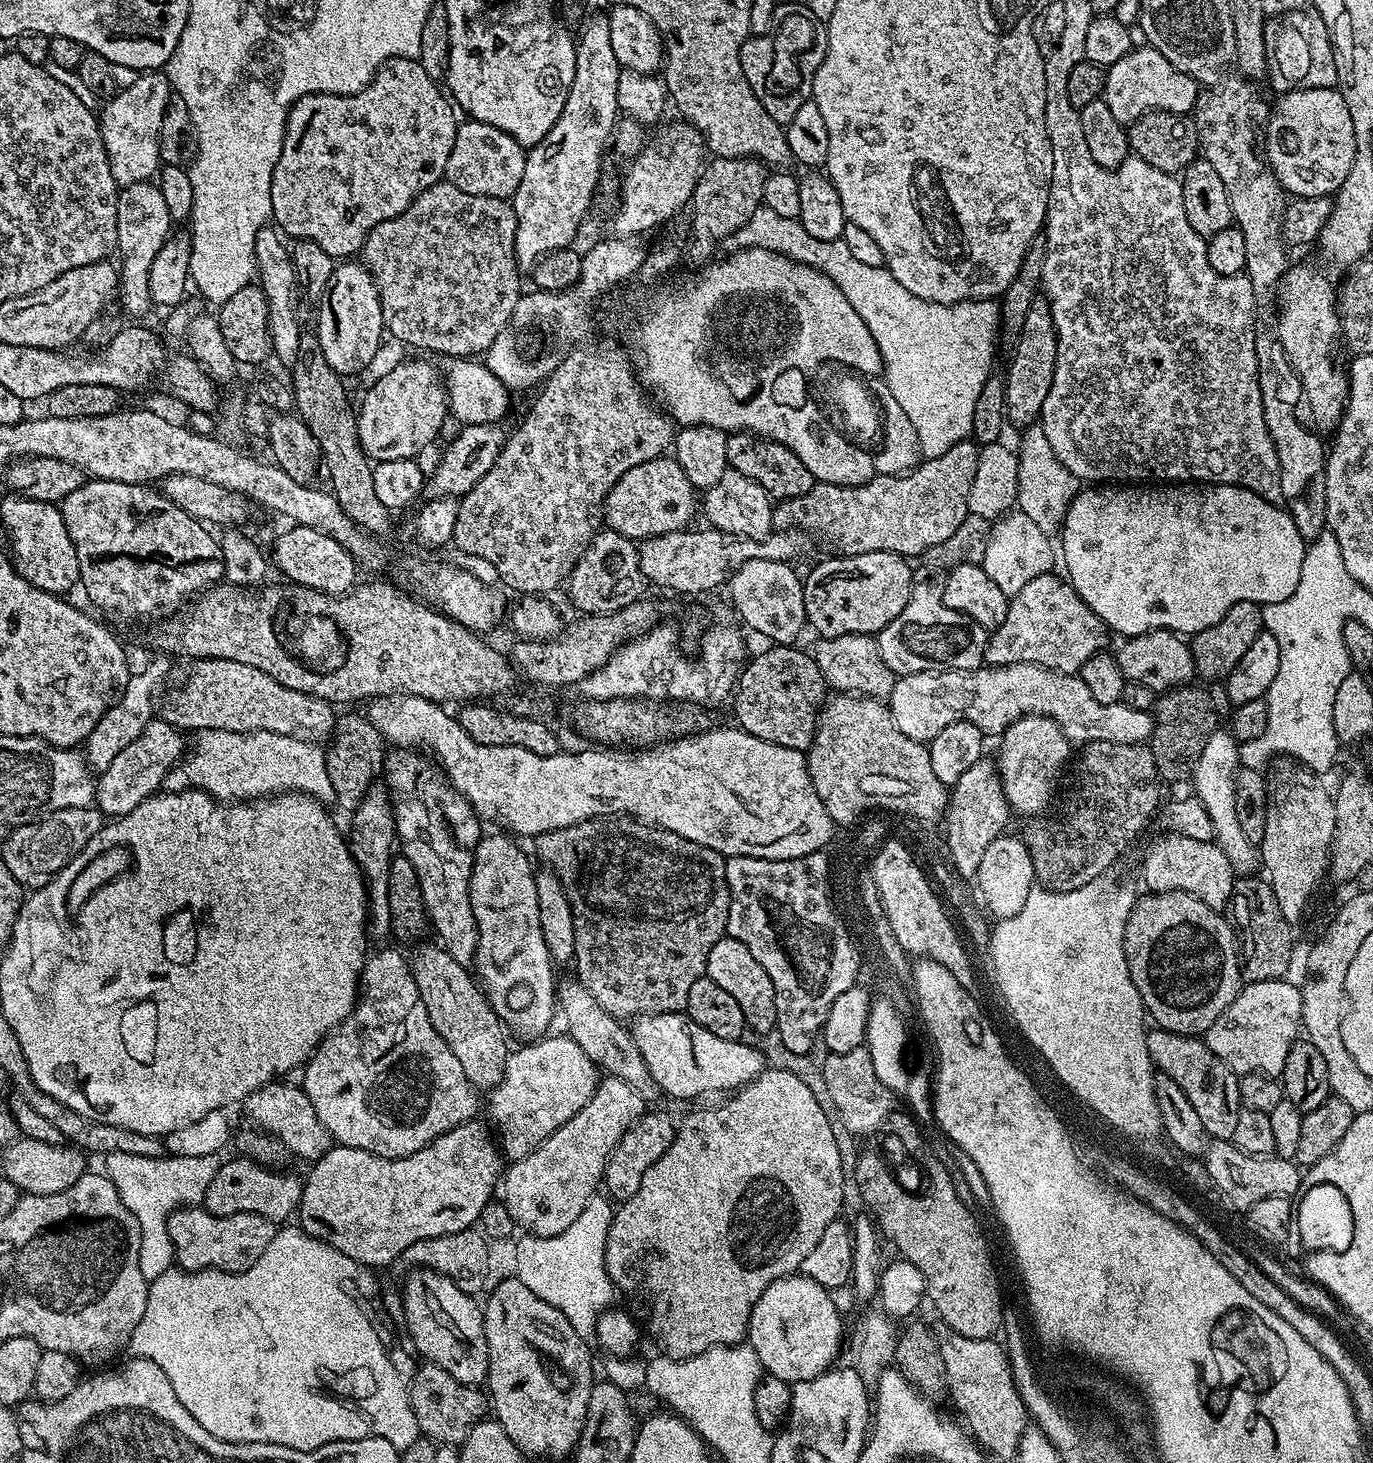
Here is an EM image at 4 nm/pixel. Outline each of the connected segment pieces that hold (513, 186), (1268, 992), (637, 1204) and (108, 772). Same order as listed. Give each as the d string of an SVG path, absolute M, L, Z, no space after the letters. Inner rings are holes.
M471 118L465 121L456 129L454 150L450 150L444 180L458 186L458 190L466 190L466 194L508 200L514 196L522 180L527 160L525 145L519 144L510 134L498 130L498 126Z
M1291 979L1267 980L1266 982L1245 983L1240 993L1230 1002L1230 1006L1210 1026L1206 1033L1206 1043L1210 1051L1226 1066L1237 1074L1260 1072L1263 1076L1279 1077L1286 1066L1286 1054L1290 1046L1301 1035L1304 1019L1304 993L1299 987L1291 984Z
M775 1066L765 1067L764 1071L757 1074L749 1084L743 1088L733 1091L727 1097L725 1104L720 1104L717 1108L700 1108L697 1112L692 1112L684 1121L679 1121L676 1129L676 1137L672 1139L672 1145L666 1150L666 1154L662 1154L662 1158L658 1158L658 1162L654 1162L654 1166L650 1166L650 1170L646 1170L646 1174L642 1177L642 1183L638 1186L638 1194L630 1194L628 1200L623 1201L613 1211L612 1221L610 1222L610 1230L606 1234L606 1254L604 1261L606 1262L606 1270L608 1276L612 1279L615 1291L624 1295L627 1311L642 1325L643 1331L649 1332L656 1339L656 1344L661 1353L670 1357L687 1357L702 1354L703 1351L710 1350L711 1347L722 1347L724 1345L739 1345L748 1334L748 1319L754 1310L754 1306L758 1302L758 1298L762 1298L762 1294L766 1290L766 1286L770 1286L770 1282L774 1282L783 1276L790 1276L800 1272L802 1262L806 1258L806 1254L810 1254L810 1250L814 1250L814 1246L818 1243L818 1238L822 1238L822 1234L826 1231L826 1226L830 1226L830 1222L834 1222L841 1215L844 1207L844 1177L846 1169L844 1160L840 1157L842 1147L841 1141L836 1141L836 1132L833 1121L826 1118L822 1106L818 1106L818 1098L814 1098L814 1090L810 1090L810 1086L806 1086L806 1082L802 1082L802 1078L798 1078L798 1074L794 1074L785 1068Z
M153 718L134 742L126 746L114 757L114 762L106 766L106 770L99 773L96 780L95 807L99 808L108 818L119 818L130 814L141 807L157 791L161 791L166 774L175 768L178 761L185 755L186 744L181 729L167 724L163 718ZM181 755L181 756L180 756ZM180 756L180 757L179 757ZM148 796L148 797L147 797Z

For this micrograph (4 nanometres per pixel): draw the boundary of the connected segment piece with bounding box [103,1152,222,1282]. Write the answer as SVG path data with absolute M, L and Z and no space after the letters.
M110 1152L103 1157L103 1160L103 1171L110 1178L110 1182L114 1182L122 1202L130 1210L130 1214L134 1214L140 1227L138 1266L142 1270L142 1278L149 1282L154 1281L174 1264L168 1220L172 1217L172 1213L180 1208L203 1205L210 1181L220 1169L221 1157L212 1153L198 1158L167 1154L142 1158L138 1154Z

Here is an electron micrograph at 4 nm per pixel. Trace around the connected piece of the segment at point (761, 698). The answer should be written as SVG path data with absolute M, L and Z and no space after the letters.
M768 646L765 652L745 663L739 680L736 681L732 708L736 711L735 723L755 738L778 746L790 747L796 751L807 753L816 733L818 713L826 699L824 676L820 672L815 659L804 652L799 652L796 646Z

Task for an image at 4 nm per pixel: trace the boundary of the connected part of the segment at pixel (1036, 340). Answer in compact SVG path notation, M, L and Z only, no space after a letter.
M1037 298L1030 306L1021 332L1011 348L1012 361L1008 364L1008 373L1002 376L1006 390L1006 420L1011 427L1013 424L1018 430L1024 430L1039 421L1042 402L1046 402L1046 394L1050 394L1050 382L1054 382L1058 338L1047 299Z

